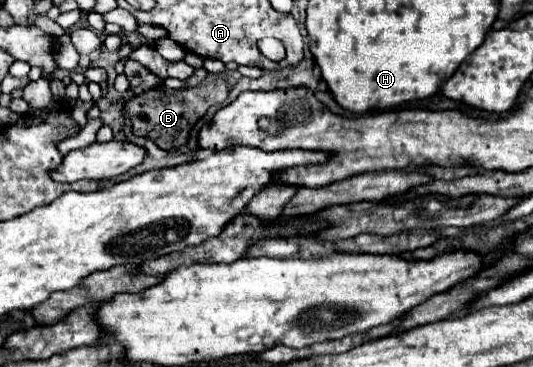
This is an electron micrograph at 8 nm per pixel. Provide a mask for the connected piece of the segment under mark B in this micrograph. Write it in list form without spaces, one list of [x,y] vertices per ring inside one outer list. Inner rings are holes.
[[[209,73],[193,89],[173,91],[173,89],[167,89],[167,87],[161,85],[161,87],[155,87],[153,91],[145,91],[145,95],[139,95],[137,99],[125,101],[125,117],[131,121],[133,135],[147,137],[153,143],[157,143],[161,149],[169,151],[169,149],[175,149],[175,147],[183,145],[187,141],[193,125],[205,115],[205,111],[211,105],[223,103],[227,99],[227,93],[229,91],[227,91],[225,81],[219,75]]]

